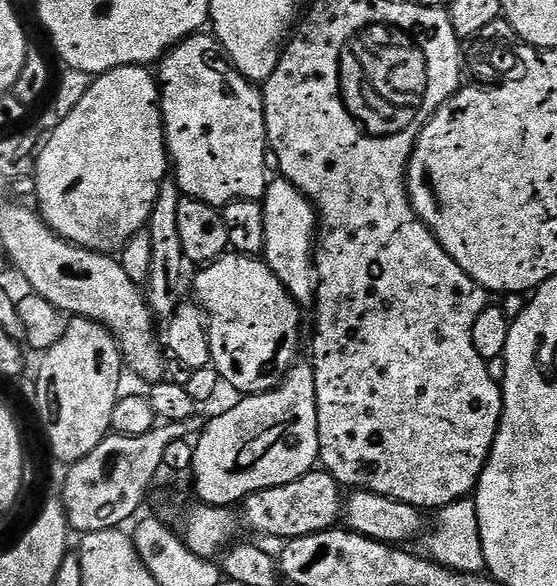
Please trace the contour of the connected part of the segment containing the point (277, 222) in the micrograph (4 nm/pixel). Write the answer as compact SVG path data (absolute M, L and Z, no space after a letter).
M283 177L270 182L265 188L265 264L289 291L298 305L312 304L315 299L315 236L319 230L317 213L312 203L295 185Z

